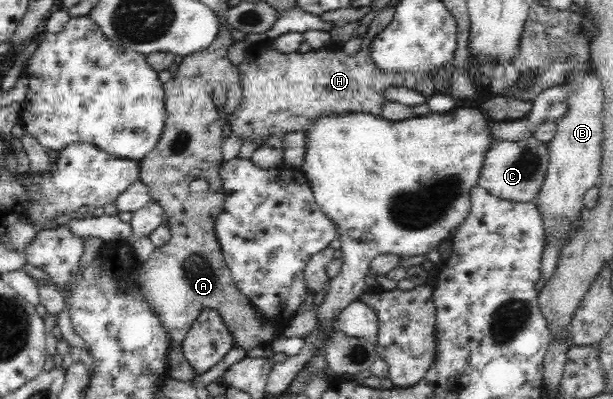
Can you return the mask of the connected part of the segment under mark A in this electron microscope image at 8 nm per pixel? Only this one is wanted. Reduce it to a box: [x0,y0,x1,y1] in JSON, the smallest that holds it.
[119,22,281,382]

